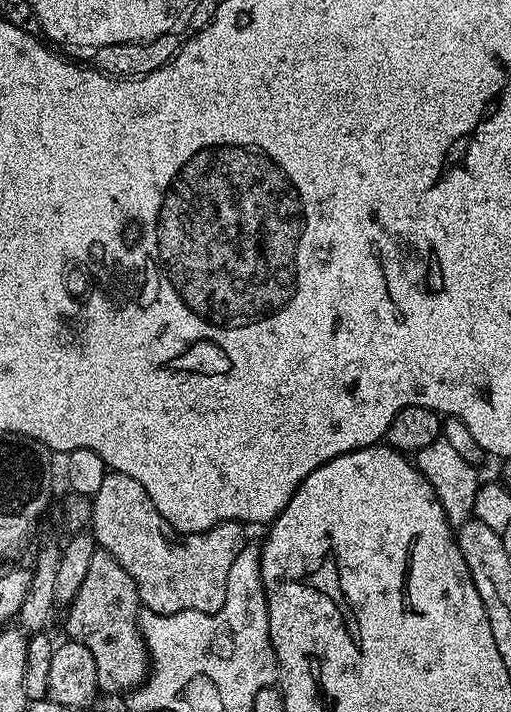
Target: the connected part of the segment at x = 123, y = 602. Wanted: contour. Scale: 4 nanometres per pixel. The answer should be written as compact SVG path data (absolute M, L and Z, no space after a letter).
M96 554L93 558L92 565L89 568L88 577L82 582L81 588L78 590L76 597L71 603L67 605L68 621L65 622L64 628L68 631L66 634L68 640L76 640L79 644L84 644L86 650L90 650L90 654L94 656L94 666L98 670L98 689L101 693L104 692L121 692L121 694L127 694L132 691L133 688L139 688L144 683L149 671L150 661L148 658L148 647L144 645L144 639L140 633L140 609L142 605L140 603L140 595L136 589L136 583L134 578L130 578L130 574L119 564L119 562L107 554Z

